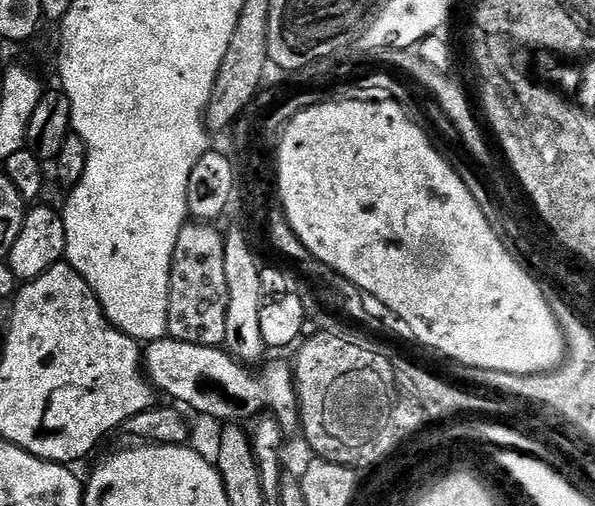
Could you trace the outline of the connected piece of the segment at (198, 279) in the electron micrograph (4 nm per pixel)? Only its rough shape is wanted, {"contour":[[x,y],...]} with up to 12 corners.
{"contour":[[186,222],[174,242],[168,336],[221,347],[223,231]]}

